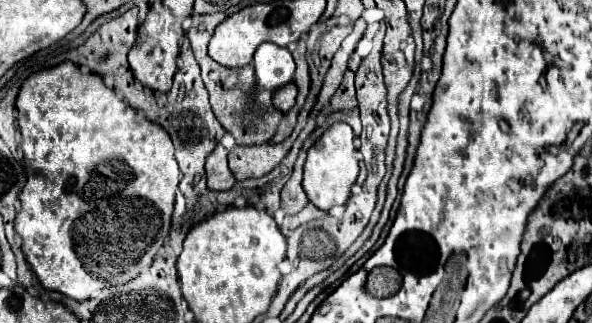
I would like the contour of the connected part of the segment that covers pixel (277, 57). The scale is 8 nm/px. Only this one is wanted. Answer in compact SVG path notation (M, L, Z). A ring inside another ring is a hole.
M262 43L254 53L256 83L260 91L274 91L292 81L296 63L286 47L274 43Z

